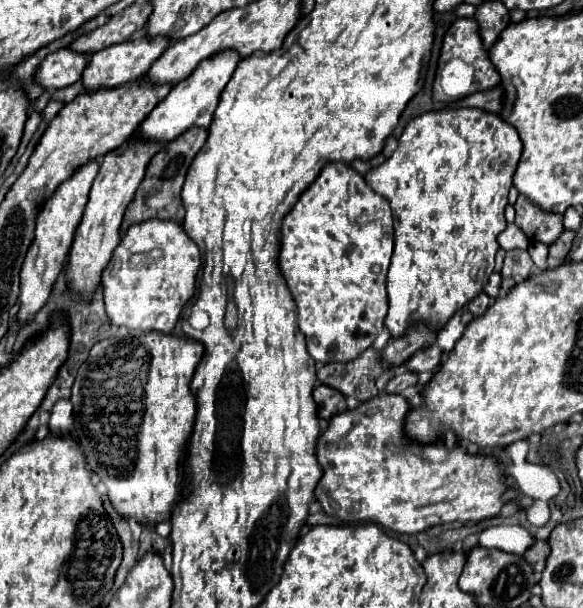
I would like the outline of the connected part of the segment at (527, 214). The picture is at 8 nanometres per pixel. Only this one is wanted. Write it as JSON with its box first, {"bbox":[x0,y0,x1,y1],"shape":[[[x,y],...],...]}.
{"bbox":[514,195,564,245],"shape":[[[524,195],[518,197],[514,209],[516,209],[516,225],[524,231],[524,235],[530,241],[540,241],[540,243],[550,245],[564,231],[562,215],[546,213],[538,209]]]}

